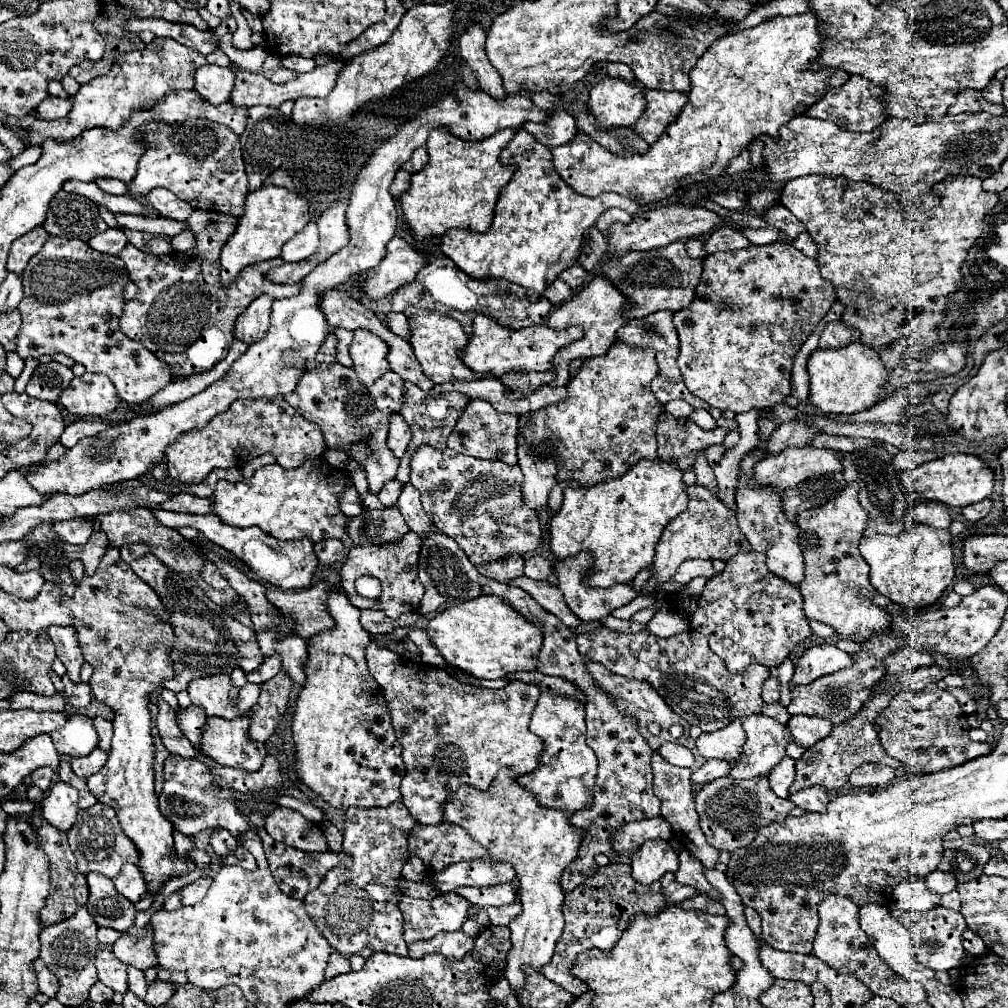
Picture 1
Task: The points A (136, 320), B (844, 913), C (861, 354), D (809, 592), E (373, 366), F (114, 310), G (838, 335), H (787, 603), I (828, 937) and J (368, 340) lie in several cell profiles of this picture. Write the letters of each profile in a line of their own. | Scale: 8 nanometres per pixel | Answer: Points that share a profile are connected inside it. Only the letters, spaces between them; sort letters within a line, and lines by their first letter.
A
B I
C
D
E J
F
G
H

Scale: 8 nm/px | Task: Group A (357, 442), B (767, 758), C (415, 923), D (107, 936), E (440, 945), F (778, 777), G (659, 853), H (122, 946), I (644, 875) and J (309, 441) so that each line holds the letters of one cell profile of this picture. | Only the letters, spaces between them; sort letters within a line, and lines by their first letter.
A
B
C
D
E
F
G I
H
J

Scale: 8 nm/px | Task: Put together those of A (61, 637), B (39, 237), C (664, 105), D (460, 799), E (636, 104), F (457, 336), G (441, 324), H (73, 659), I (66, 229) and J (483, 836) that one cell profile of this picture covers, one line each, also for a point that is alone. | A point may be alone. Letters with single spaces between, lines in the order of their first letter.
A H
B
C
D J
E
F G
I

